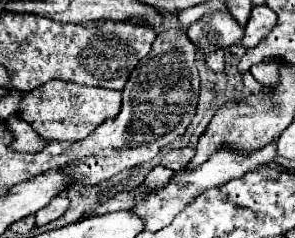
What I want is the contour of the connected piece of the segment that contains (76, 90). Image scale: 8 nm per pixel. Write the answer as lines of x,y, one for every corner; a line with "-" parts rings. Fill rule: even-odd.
59,79
47,81
43,87
23,93
17,117
27,121
43,139
79,141
91,135
105,119
115,119
121,111
121,91
101,87
79,87

